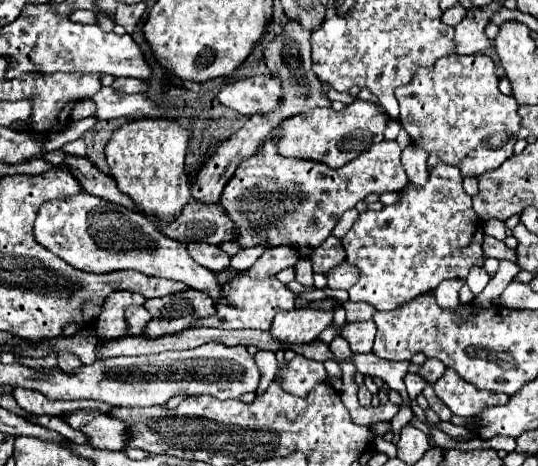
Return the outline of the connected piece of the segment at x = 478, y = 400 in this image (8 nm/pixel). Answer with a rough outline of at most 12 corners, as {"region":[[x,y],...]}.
{"region":[[456,371],[432,387],[454,415],[504,405],[504,393],[476,389]]}

